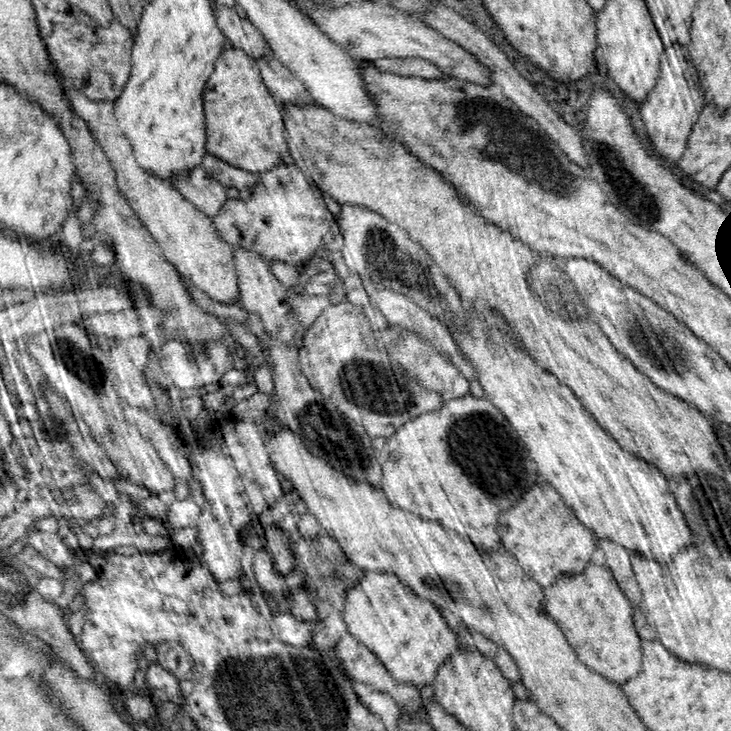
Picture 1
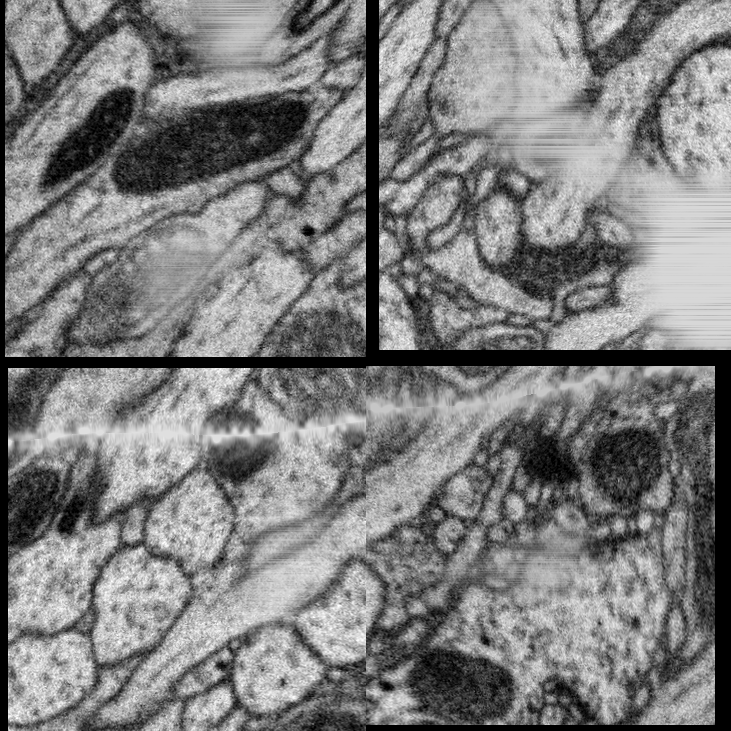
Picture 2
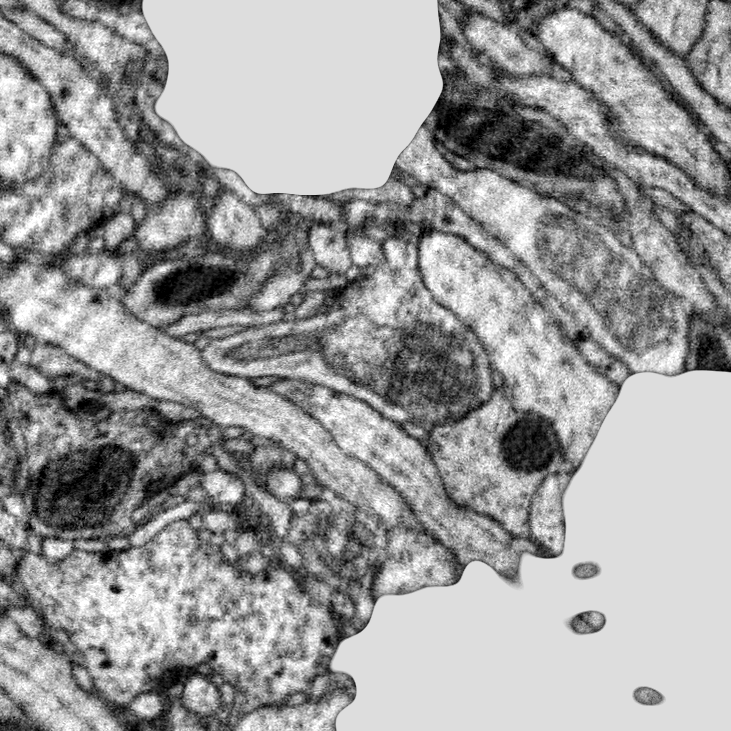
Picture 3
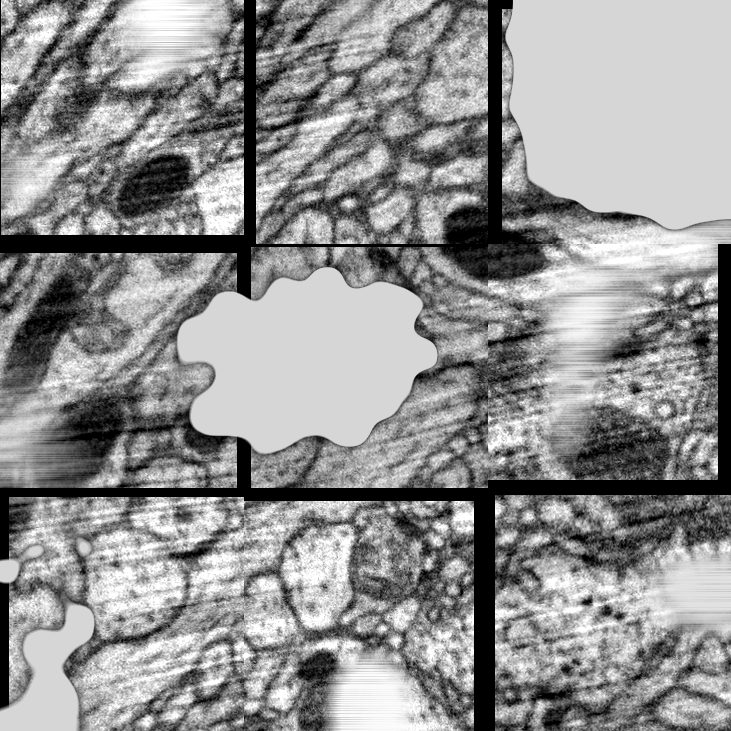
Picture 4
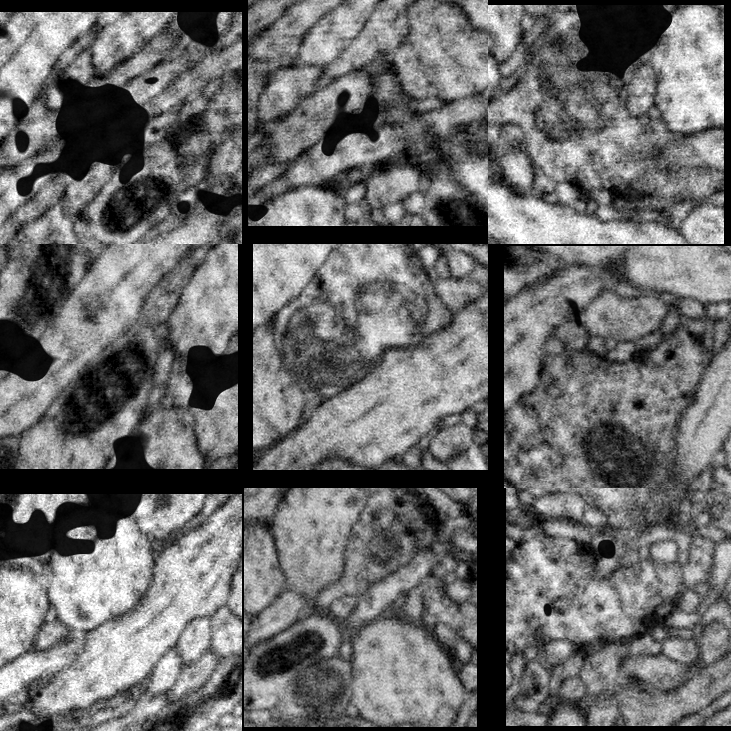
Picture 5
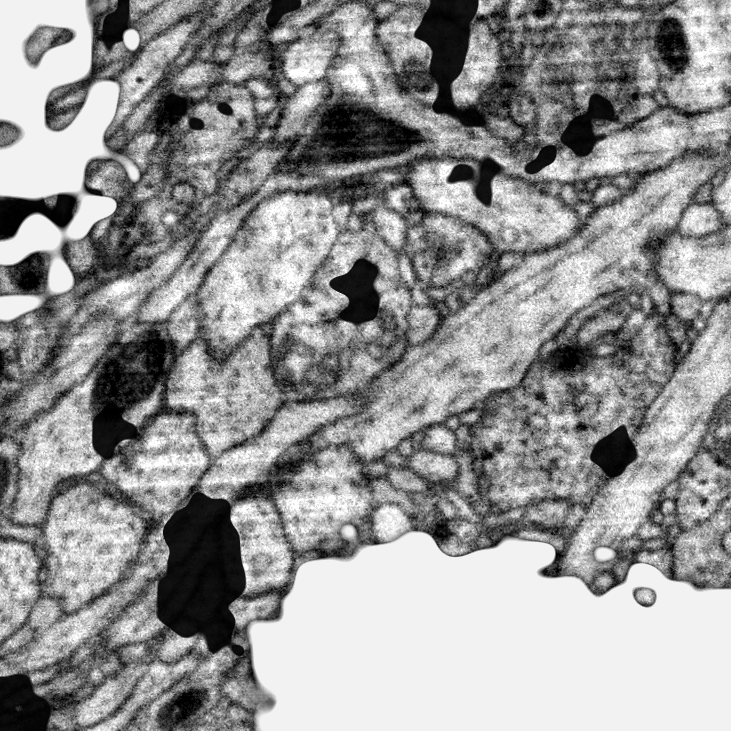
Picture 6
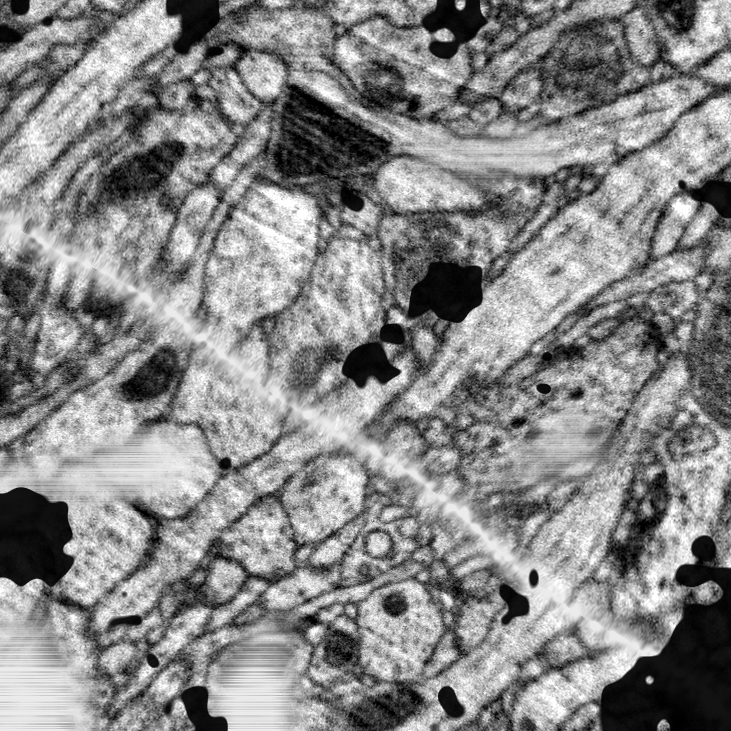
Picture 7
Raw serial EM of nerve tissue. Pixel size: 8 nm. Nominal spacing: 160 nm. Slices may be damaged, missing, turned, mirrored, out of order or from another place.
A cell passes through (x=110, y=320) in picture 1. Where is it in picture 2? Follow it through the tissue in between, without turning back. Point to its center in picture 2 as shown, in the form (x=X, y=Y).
(x=462, y=263)

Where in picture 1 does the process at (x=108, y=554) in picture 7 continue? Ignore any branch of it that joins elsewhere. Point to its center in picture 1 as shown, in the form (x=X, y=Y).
(x=594, y=615)

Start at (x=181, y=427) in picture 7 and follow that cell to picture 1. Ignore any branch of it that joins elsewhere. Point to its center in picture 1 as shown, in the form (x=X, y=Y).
(x=544, y=537)

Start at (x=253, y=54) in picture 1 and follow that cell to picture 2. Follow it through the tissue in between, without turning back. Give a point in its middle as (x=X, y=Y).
(x=455, y=5)

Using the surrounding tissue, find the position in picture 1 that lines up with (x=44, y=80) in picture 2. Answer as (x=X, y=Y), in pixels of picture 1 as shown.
(x=667, y=122)

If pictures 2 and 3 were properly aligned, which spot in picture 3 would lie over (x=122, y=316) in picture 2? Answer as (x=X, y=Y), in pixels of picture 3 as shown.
(x=621, y=321)

